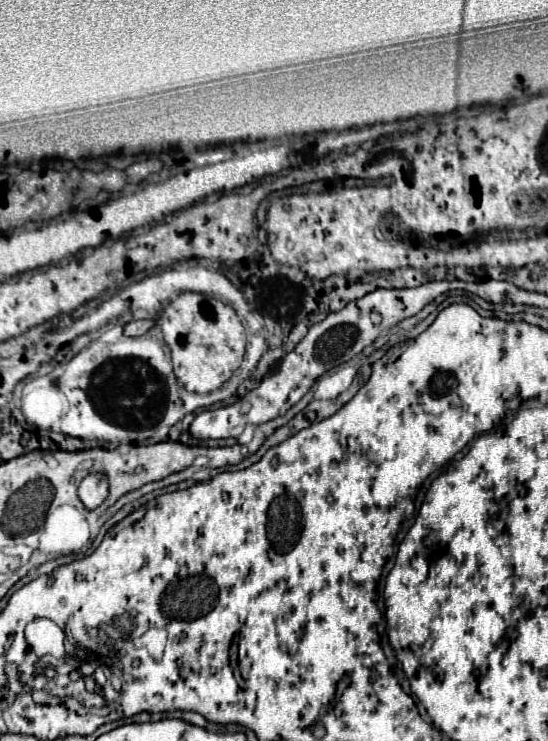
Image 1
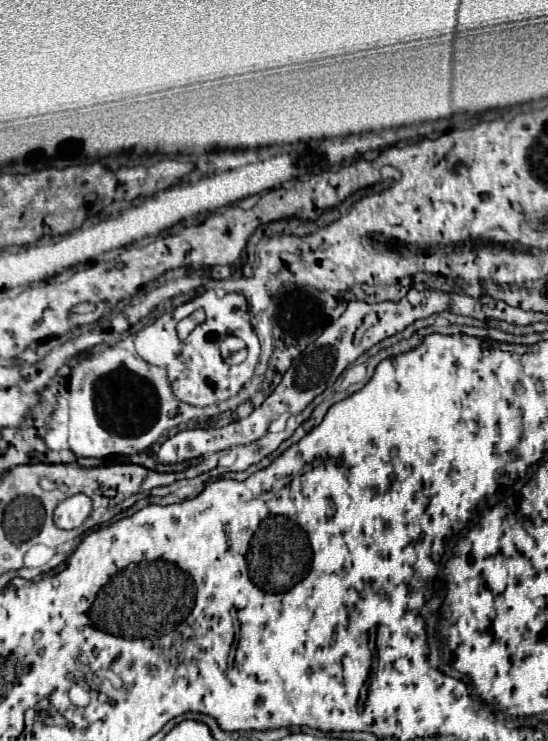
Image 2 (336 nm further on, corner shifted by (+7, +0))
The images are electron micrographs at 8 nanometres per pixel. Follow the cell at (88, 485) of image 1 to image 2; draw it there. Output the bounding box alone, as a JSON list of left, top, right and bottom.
[55,495,91,529]

